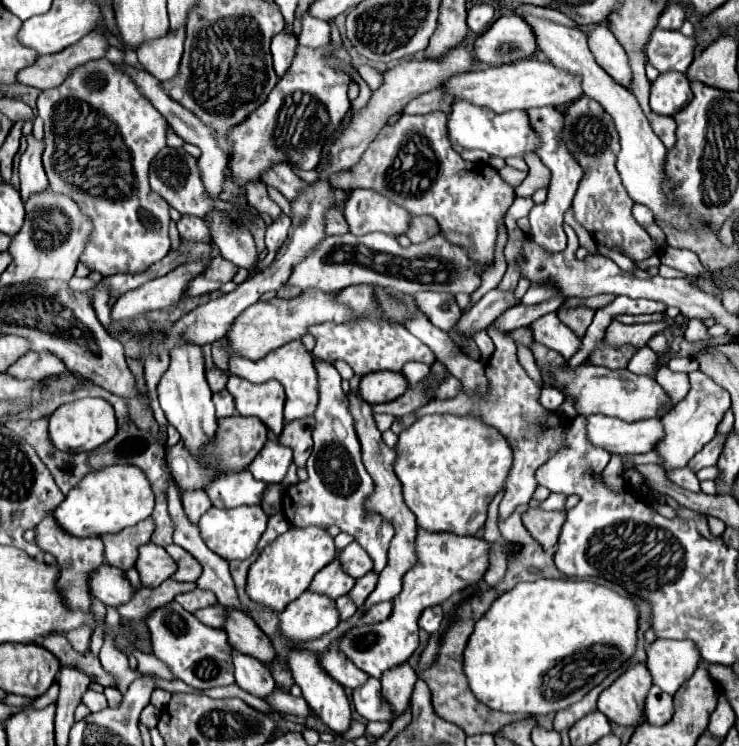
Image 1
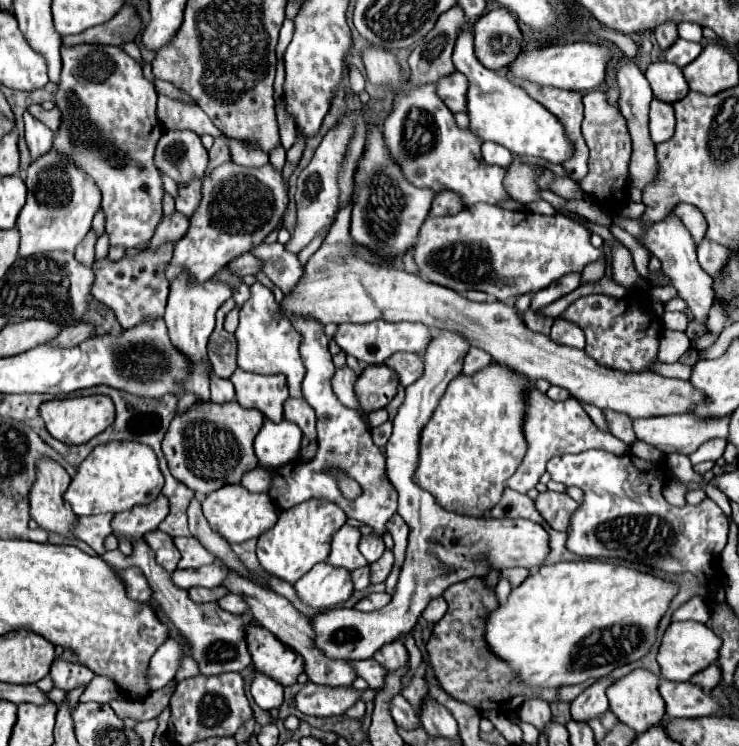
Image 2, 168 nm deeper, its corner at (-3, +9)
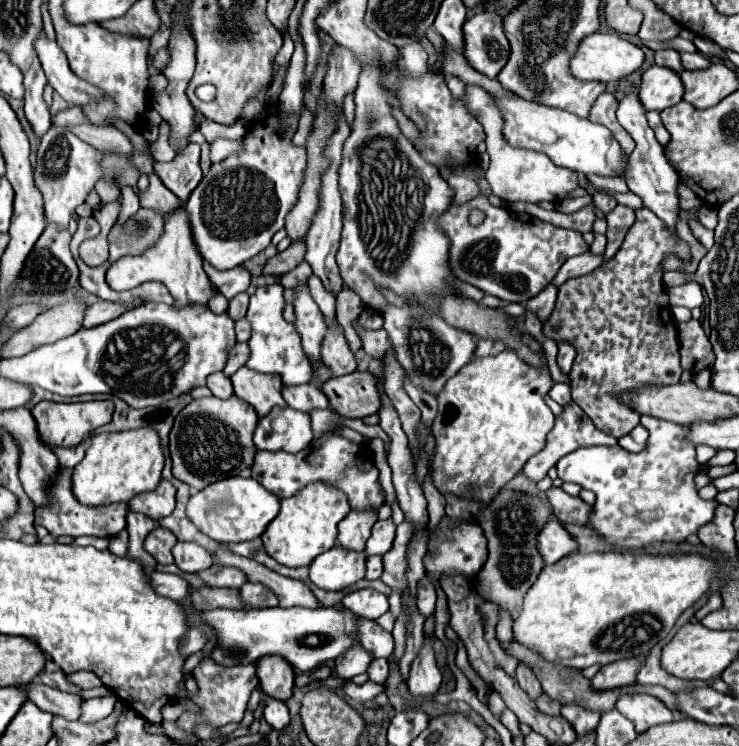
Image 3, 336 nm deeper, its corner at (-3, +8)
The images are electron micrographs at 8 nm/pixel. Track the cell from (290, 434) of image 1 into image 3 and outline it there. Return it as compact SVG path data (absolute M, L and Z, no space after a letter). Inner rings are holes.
M301 384L301 386L287 386L283 388L283 398L289 408L301 410L305 414L311 414L315 408L329 408L327 396L313 384Z

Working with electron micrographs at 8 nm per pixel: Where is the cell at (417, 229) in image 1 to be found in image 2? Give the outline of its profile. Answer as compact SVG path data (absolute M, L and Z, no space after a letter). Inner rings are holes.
M441 191L437 193L437 197L433 199L431 205L431 215L455 215L463 209L463 201L459 199L459 195L455 195L453 191Z

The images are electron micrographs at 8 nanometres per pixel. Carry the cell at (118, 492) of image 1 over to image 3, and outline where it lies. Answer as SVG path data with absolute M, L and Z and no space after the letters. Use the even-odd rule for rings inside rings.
M151 428L97 434L91 438L91 446L85 452L85 458L71 470L71 490L85 506L129 502L133 496L157 488L161 482L163 462L165 458L159 446L159 436L157 432L151 432Z

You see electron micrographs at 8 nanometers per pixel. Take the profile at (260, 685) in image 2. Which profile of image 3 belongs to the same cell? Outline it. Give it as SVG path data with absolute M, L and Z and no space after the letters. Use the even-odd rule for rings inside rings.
M267 698L265 700L265 720L273 730L285 730L289 724L289 710L285 706L285 702L277 700L277 698Z

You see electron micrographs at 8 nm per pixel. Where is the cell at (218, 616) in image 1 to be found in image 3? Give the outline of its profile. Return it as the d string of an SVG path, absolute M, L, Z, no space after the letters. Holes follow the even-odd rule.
M245 582L239 592L241 592L241 600L243 600L245 608L271 608L271 606L277 606L275 594L267 588L263 588L261 584Z

